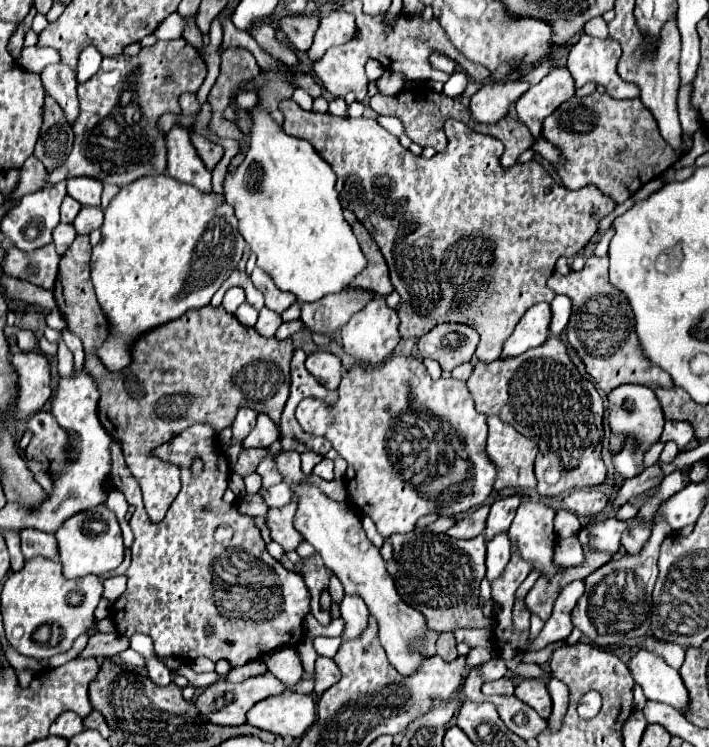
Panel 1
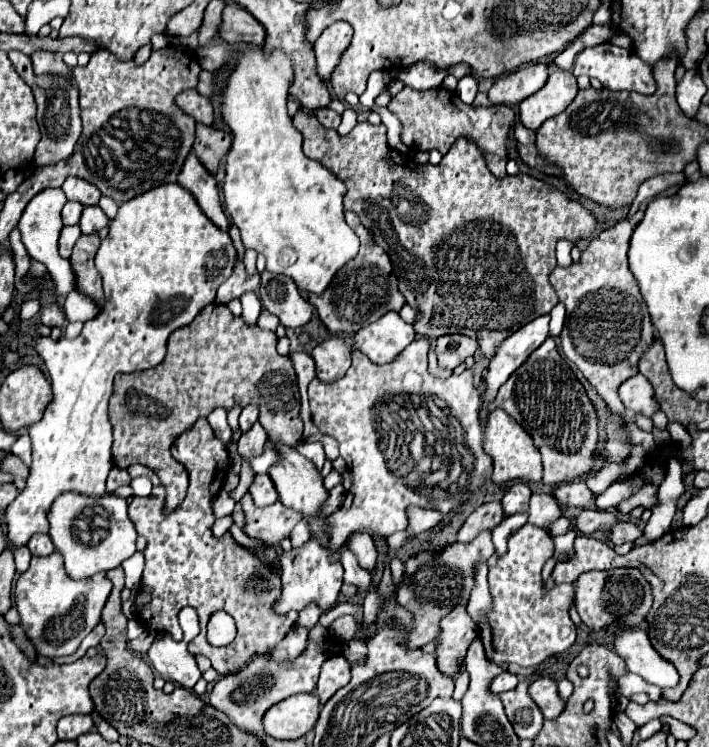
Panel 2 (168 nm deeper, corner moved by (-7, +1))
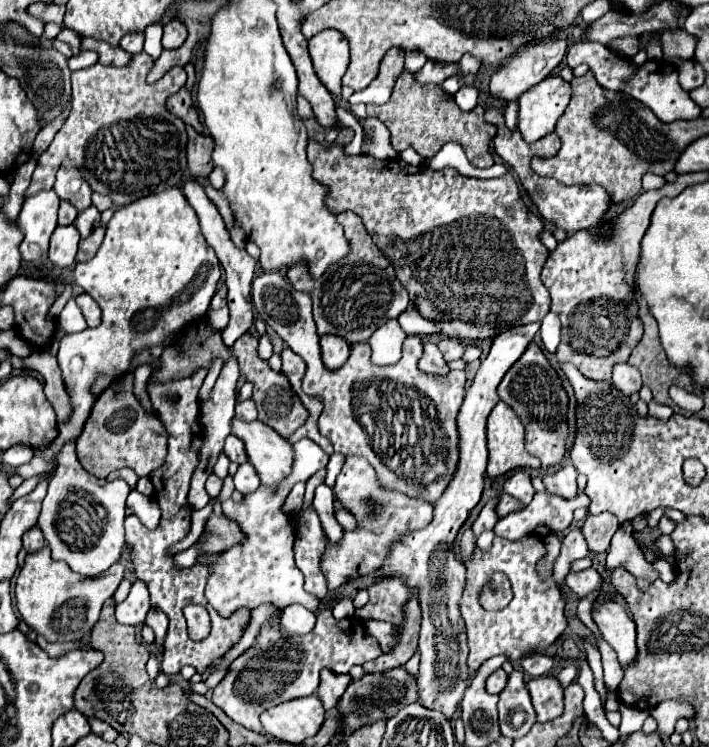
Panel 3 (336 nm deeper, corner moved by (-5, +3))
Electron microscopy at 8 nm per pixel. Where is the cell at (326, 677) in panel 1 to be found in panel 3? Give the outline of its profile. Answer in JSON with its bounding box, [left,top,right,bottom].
[316,669,352,711]

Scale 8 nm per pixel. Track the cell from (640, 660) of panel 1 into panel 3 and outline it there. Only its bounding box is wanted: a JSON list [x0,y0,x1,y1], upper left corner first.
[592,601,638,665]

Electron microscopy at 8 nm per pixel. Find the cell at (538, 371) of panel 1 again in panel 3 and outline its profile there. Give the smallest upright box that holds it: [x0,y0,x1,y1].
[498,343,568,469]

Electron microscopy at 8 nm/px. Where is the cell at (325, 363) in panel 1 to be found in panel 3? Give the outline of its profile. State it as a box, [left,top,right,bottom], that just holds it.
[320,335,350,369]

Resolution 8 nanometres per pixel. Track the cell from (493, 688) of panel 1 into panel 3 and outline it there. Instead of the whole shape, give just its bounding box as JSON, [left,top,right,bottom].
[486,669,508,695]

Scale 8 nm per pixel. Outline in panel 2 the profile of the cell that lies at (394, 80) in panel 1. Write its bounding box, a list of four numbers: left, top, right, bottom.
[396,61,448,89]

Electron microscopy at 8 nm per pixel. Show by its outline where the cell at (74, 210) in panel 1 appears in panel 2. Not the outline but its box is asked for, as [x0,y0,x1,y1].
[62,201,82,225]

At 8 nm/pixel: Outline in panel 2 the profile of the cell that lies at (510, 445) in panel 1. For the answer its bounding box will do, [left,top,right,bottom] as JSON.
[484,409,542,485]

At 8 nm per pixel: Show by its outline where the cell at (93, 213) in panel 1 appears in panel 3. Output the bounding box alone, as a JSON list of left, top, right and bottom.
[74,205,100,239]

